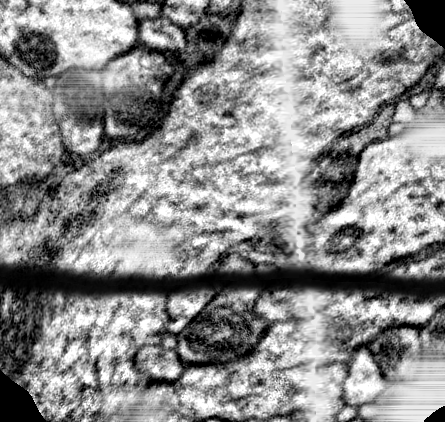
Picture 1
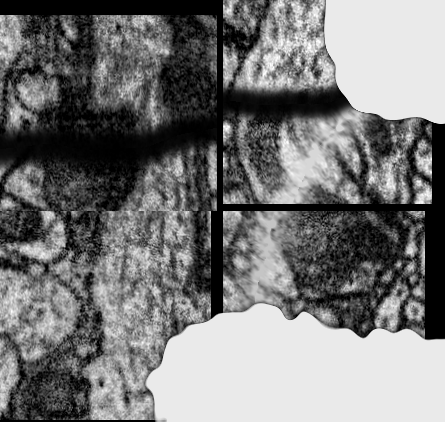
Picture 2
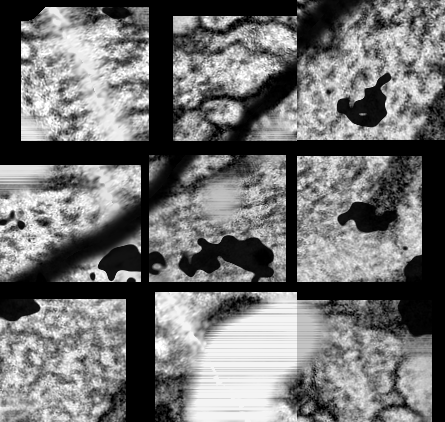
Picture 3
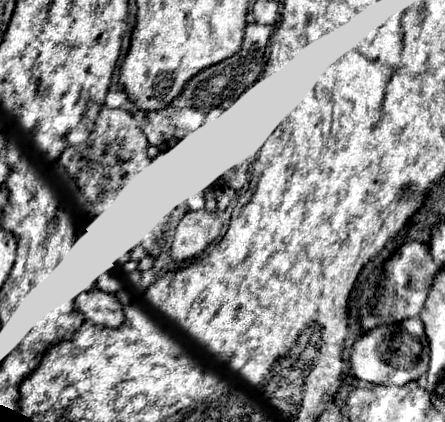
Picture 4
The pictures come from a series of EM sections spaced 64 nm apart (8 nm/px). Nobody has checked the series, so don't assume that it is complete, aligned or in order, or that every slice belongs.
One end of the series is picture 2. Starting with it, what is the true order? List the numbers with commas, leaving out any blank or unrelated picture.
2, 3, 1, 4

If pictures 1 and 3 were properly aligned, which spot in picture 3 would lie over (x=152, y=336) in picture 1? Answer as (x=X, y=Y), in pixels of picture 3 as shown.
(x=312, y=59)

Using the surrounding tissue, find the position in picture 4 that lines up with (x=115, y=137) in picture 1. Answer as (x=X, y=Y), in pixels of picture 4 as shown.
(x=349, y=319)

